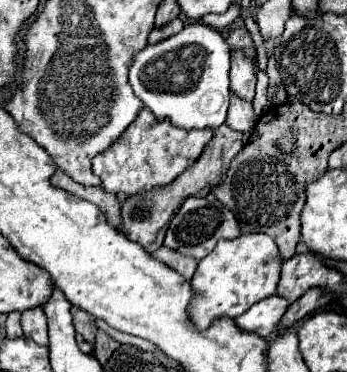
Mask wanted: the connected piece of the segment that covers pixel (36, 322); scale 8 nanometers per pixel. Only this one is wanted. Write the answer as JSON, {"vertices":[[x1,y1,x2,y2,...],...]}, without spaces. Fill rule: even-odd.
{"vertices":[[42,307,26,309,26,311,20,313,20,317,22,317,22,329,24,329,24,335,30,337,32,341,40,343,40,345,48,345,46,315,44,315]]}

